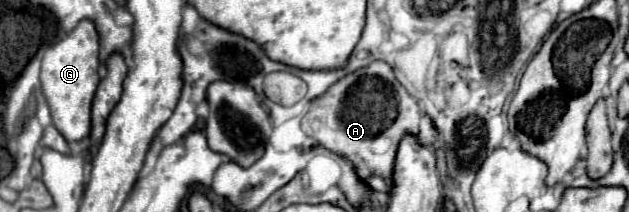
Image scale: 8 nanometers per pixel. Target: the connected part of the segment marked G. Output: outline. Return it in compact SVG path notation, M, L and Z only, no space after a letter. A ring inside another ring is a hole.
M80 22L56 46L46 50L42 58L40 88L46 106L50 108L54 126L68 142L84 140L90 136L90 108L94 92L100 82L98 66L98 34L94 26L90 26L90 22Z

